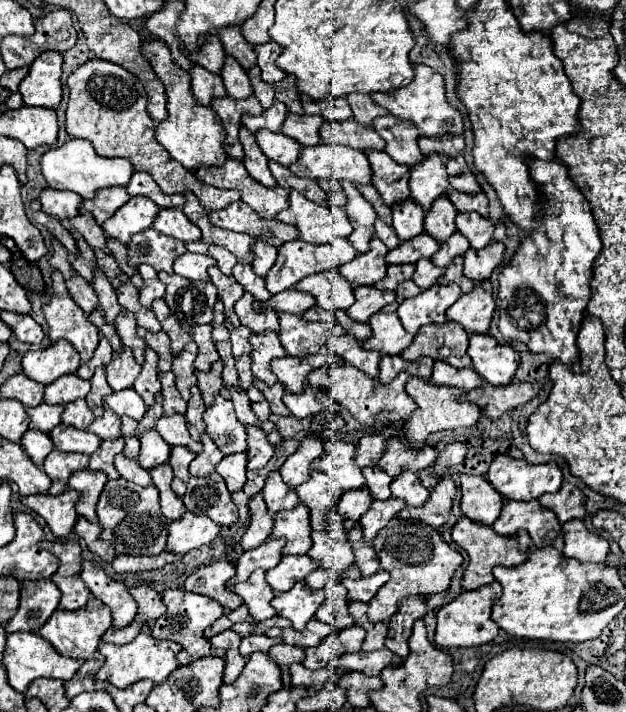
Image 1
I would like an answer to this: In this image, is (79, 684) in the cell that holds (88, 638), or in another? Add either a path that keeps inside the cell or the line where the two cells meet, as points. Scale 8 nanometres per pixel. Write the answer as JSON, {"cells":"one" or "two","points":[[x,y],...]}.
{"cells":"two","points":[[83,661],[89,661],[92,659],[103,660]]}

